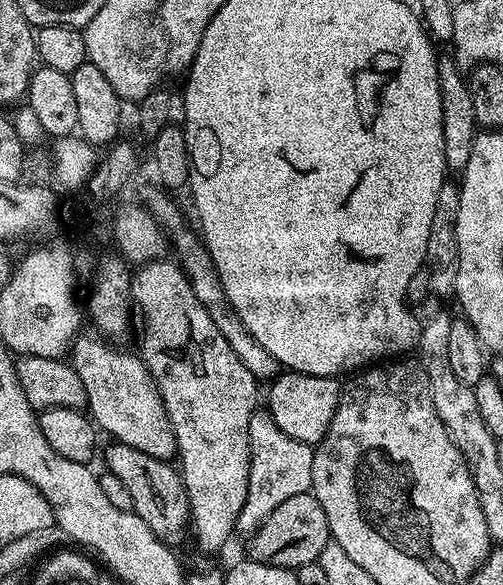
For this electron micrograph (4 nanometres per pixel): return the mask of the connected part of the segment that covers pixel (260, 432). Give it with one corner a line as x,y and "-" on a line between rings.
256,409
253,417
249,417
249,445
249,493
245,497
238,525
238,530
244,533
260,527
269,517
269,513
273,513
273,509
281,505
281,501
289,501
289,497
310,492
315,456
312,444
293,441
293,437
281,430
271,412
266,409

